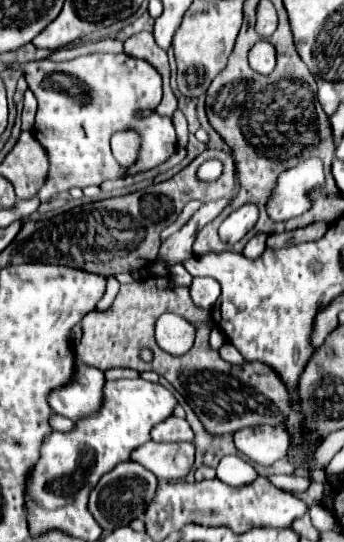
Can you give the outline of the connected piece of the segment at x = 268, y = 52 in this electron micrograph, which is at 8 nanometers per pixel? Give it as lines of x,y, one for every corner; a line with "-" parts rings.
258,41
248,53
248,61
256,73
270,73
274,69
274,63
276,63
274,47
266,41

